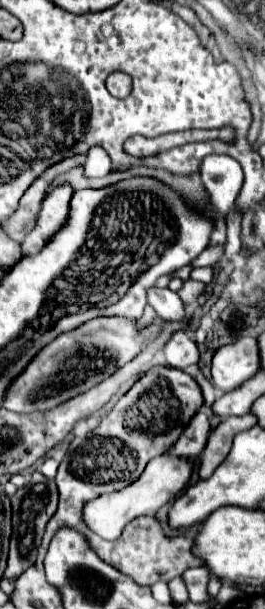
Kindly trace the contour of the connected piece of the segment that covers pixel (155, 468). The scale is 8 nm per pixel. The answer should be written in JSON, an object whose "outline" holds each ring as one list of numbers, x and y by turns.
{"outline":[[160,455,156,459,152,459,144,473,140,475,138,481,134,481,132,485,124,487,122,491,110,493,110,495,102,495,90,503,86,503,84,507,84,521,88,523,90,529,94,529,100,537,114,541,126,523,130,523,134,517,140,515,154,515,162,505,166,505,168,501,172,501,190,481,192,477,192,469,194,463,190,459,180,459,174,455]]}

